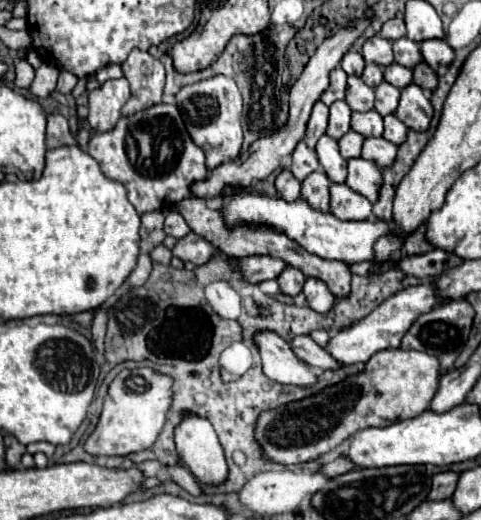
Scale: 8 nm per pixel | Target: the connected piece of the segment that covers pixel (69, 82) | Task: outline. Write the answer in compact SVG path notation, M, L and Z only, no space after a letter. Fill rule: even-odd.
M61 71L59 81L57 81L57 91L73 91L75 83L77 83L77 77L75 77L73 73L69 73L69 71Z

